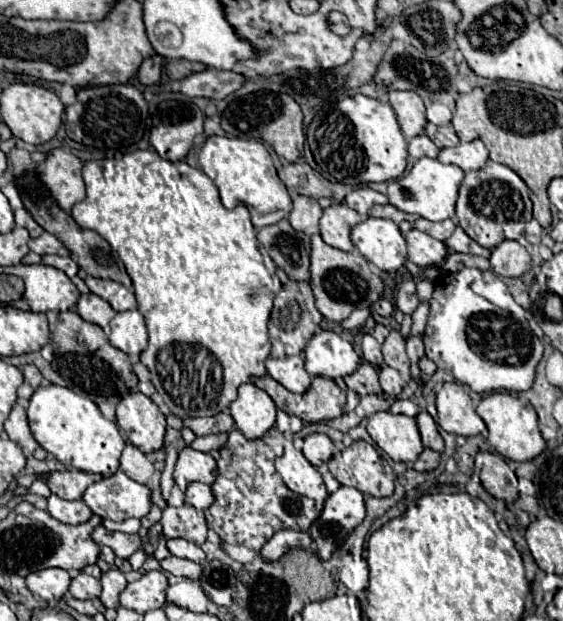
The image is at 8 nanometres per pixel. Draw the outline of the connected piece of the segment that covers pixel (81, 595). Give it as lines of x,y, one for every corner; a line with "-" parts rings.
81,571
81,573
71,581
69,593
71,593
75,599
95,599
95,597
99,597
99,593
101,593
101,583
99,583
95,577
91,577
91,575
87,575
85,571

